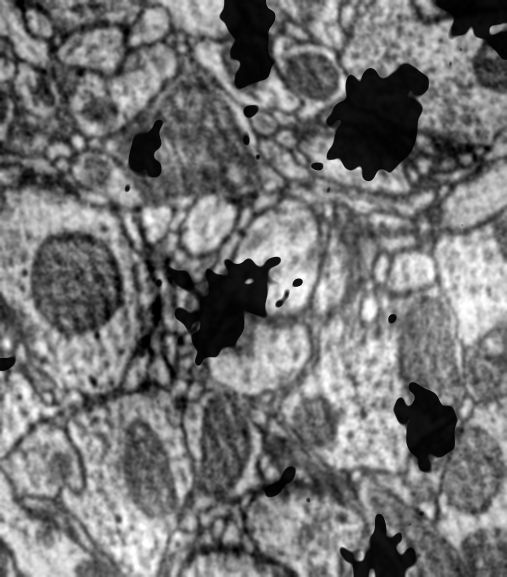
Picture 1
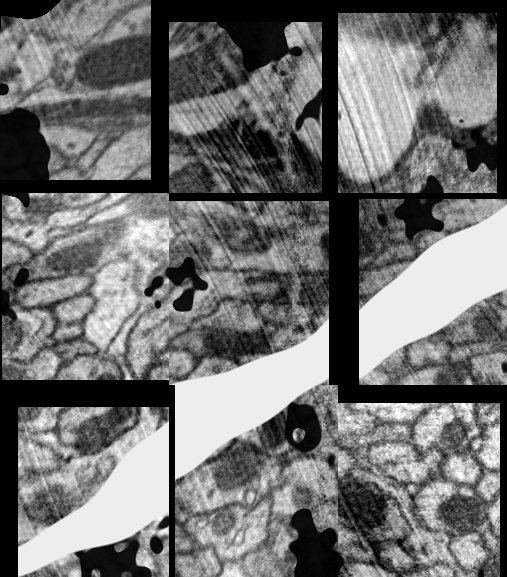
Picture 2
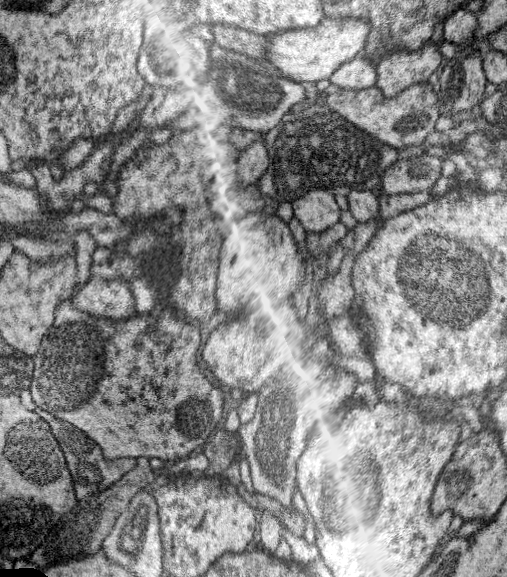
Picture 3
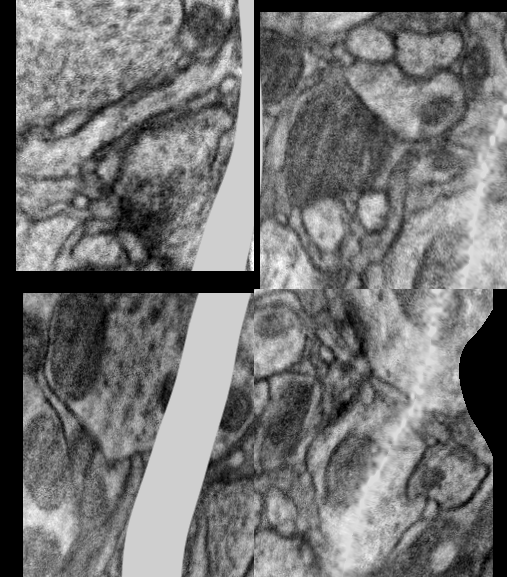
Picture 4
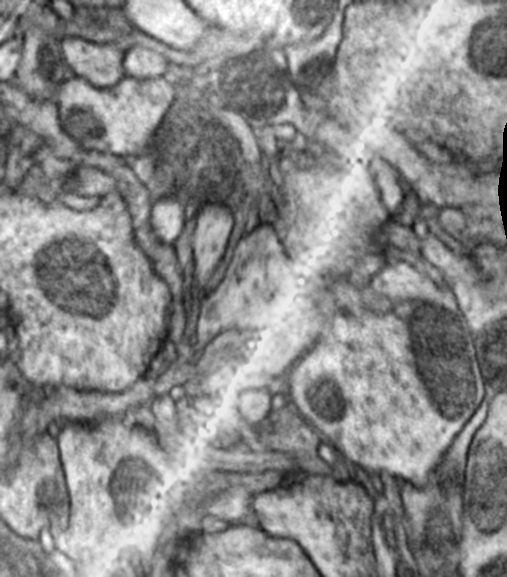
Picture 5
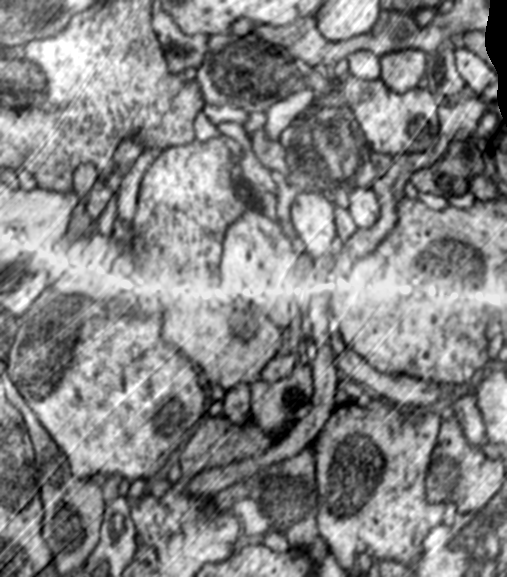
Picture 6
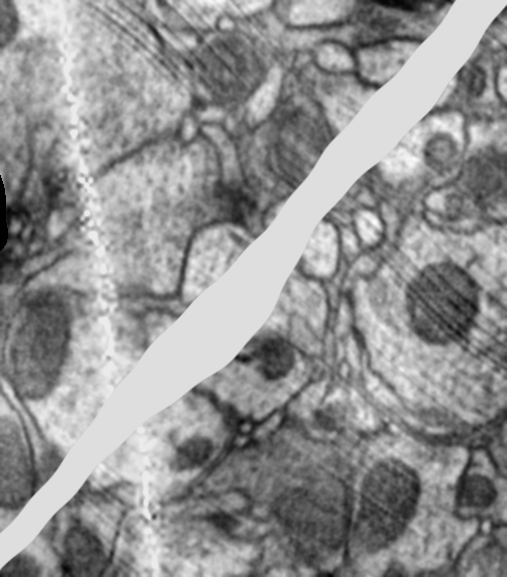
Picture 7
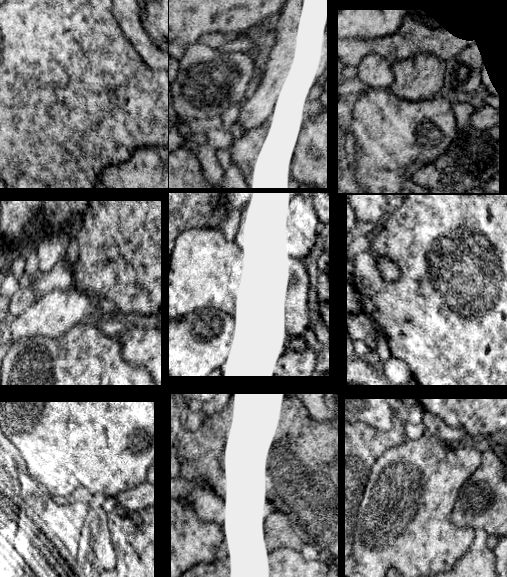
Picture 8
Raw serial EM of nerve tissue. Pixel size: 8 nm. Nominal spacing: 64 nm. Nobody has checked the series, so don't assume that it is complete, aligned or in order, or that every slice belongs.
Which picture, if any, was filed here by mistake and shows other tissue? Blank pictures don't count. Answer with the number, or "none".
2

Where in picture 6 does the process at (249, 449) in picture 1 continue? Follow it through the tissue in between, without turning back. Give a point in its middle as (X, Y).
(271, 402)

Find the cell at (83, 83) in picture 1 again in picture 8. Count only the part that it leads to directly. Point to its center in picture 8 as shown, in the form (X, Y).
(392, 132)

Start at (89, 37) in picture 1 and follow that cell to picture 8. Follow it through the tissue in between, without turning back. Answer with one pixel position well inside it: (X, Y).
(416, 80)

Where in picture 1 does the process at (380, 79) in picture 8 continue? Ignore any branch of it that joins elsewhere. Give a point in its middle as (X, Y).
(152, 27)

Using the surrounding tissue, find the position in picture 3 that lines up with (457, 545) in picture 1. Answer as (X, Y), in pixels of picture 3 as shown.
(59, 509)

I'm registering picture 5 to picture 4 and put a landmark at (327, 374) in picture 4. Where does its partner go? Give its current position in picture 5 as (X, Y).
(176, 409)

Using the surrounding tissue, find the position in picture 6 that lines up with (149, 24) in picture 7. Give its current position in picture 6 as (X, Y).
(155, 40)

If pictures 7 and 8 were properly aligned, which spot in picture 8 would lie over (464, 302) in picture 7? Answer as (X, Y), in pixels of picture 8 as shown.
(491, 266)

